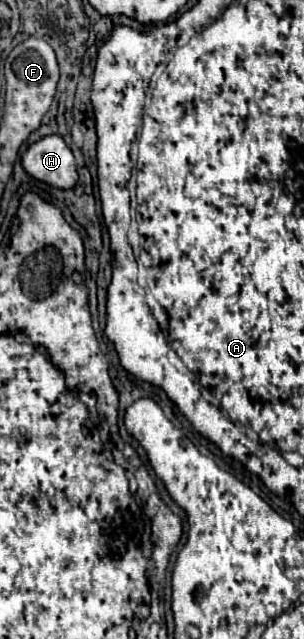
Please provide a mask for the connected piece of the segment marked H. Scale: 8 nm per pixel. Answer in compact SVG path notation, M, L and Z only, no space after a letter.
M44 136L40 142L32 144L22 156L22 166L30 176L54 188L68 190L78 182L72 150L62 136Z

